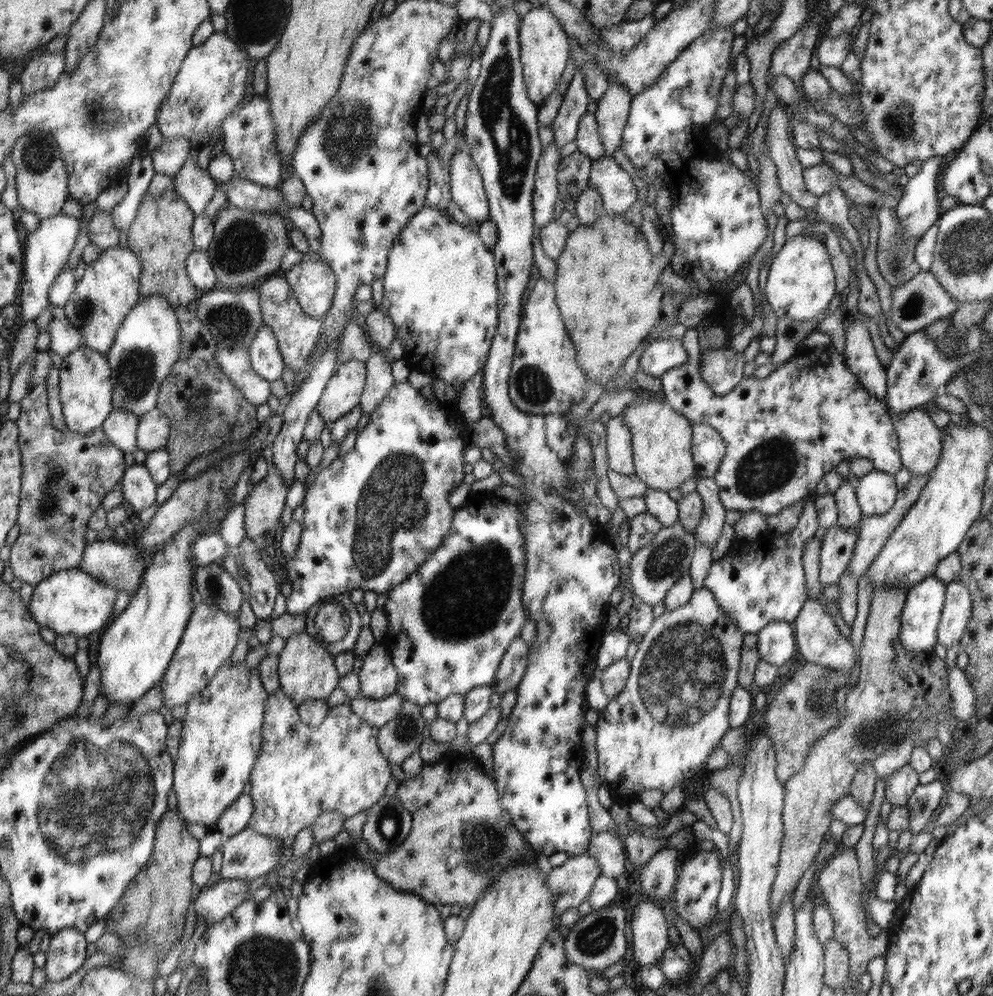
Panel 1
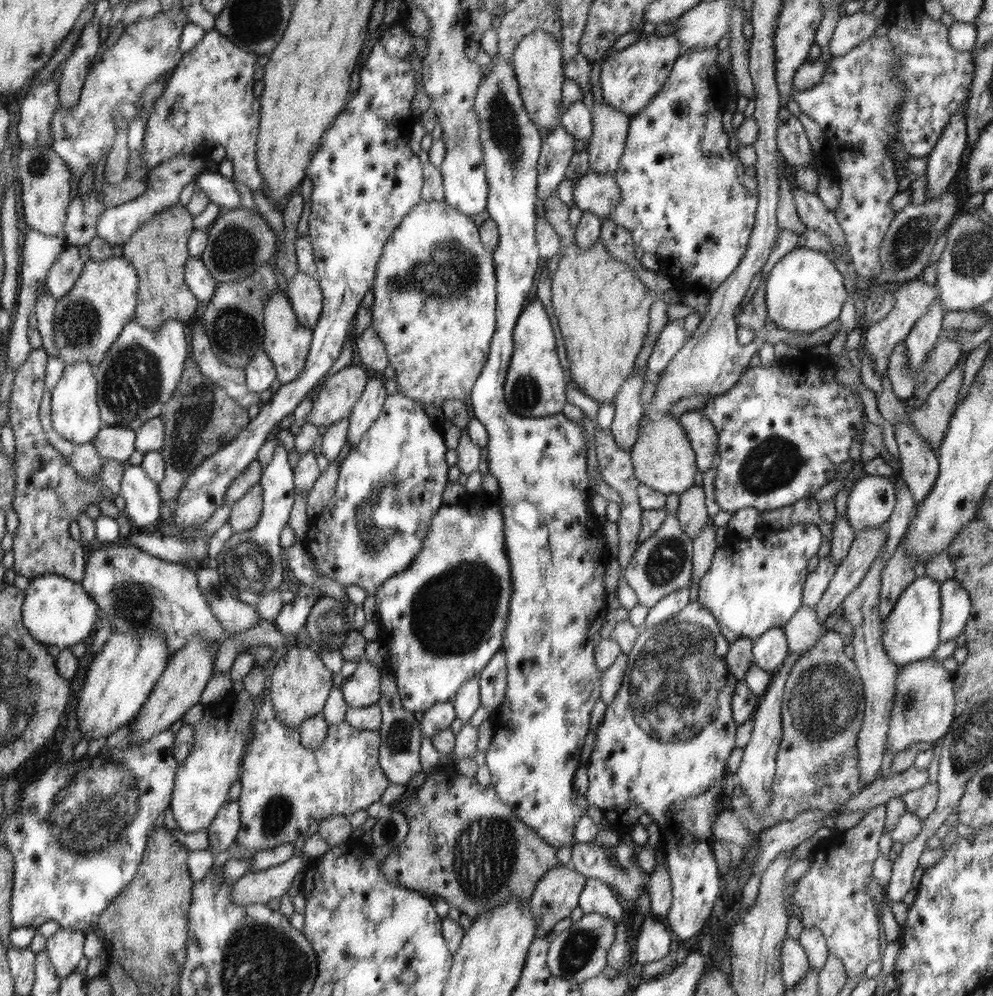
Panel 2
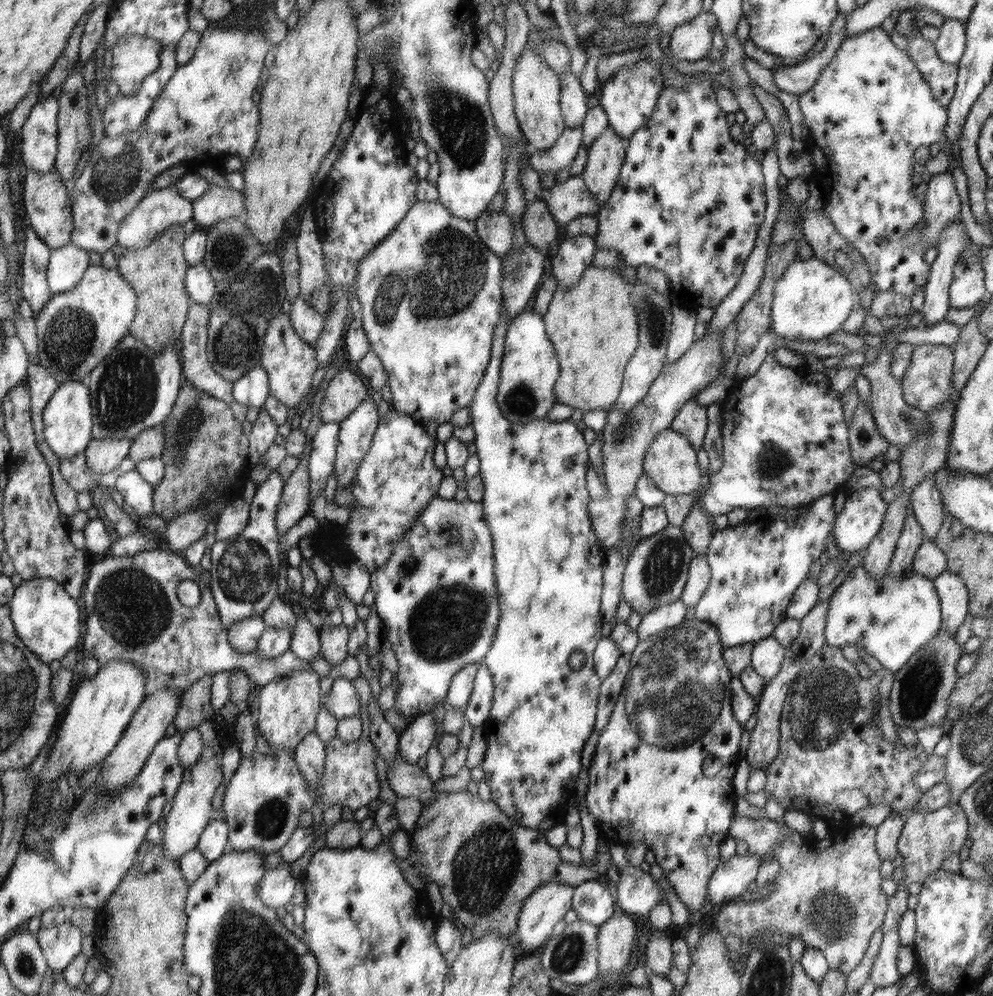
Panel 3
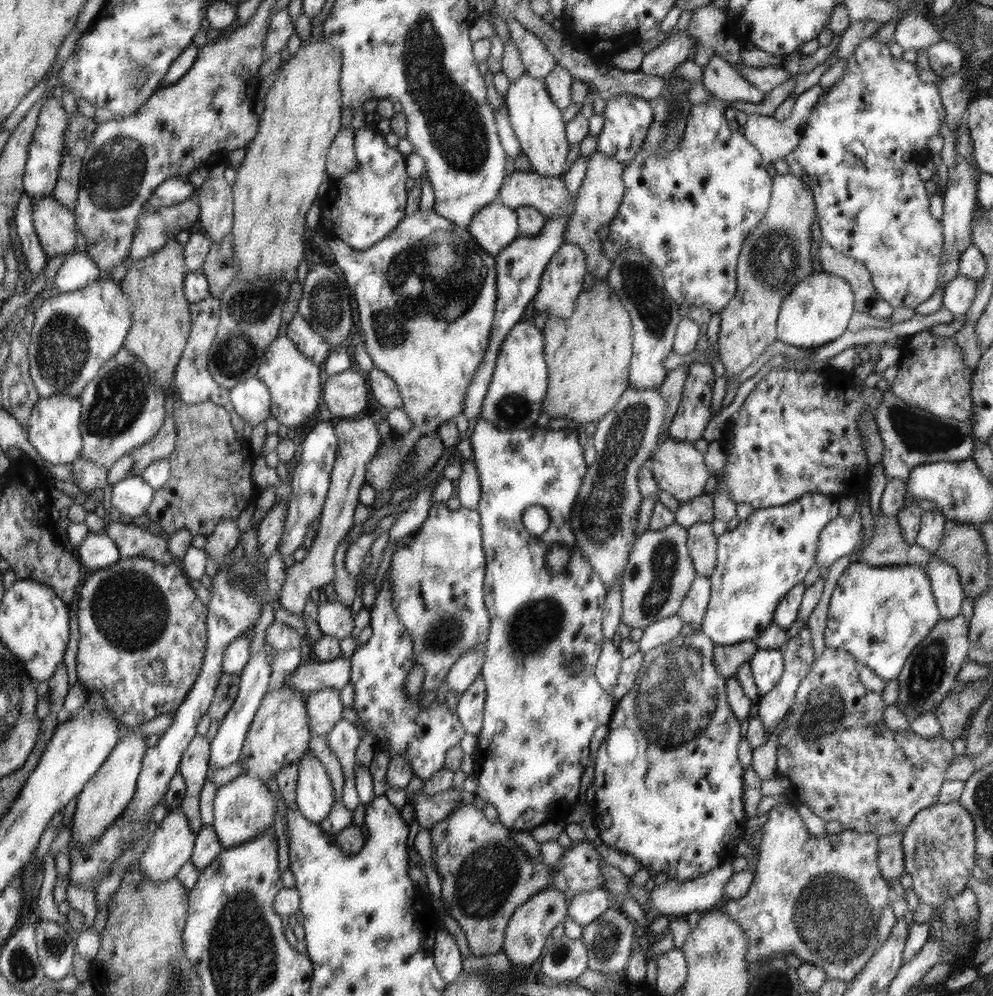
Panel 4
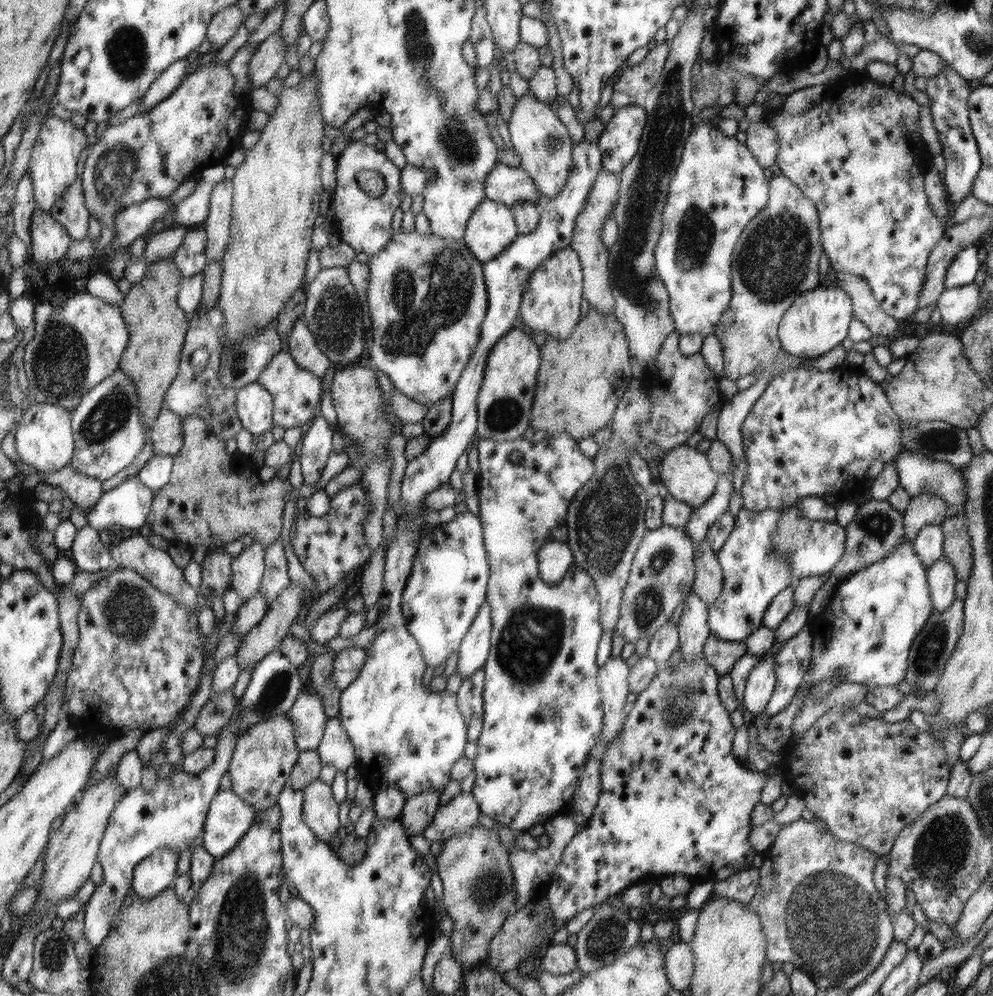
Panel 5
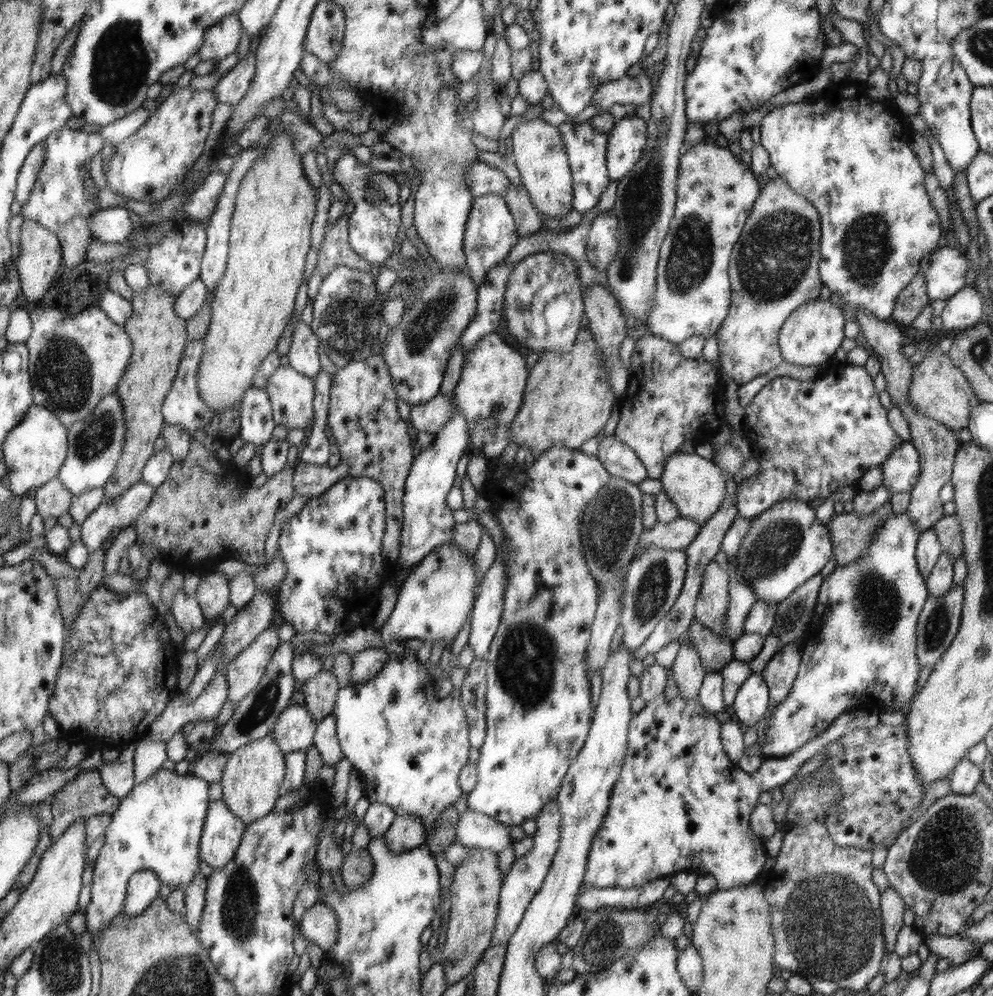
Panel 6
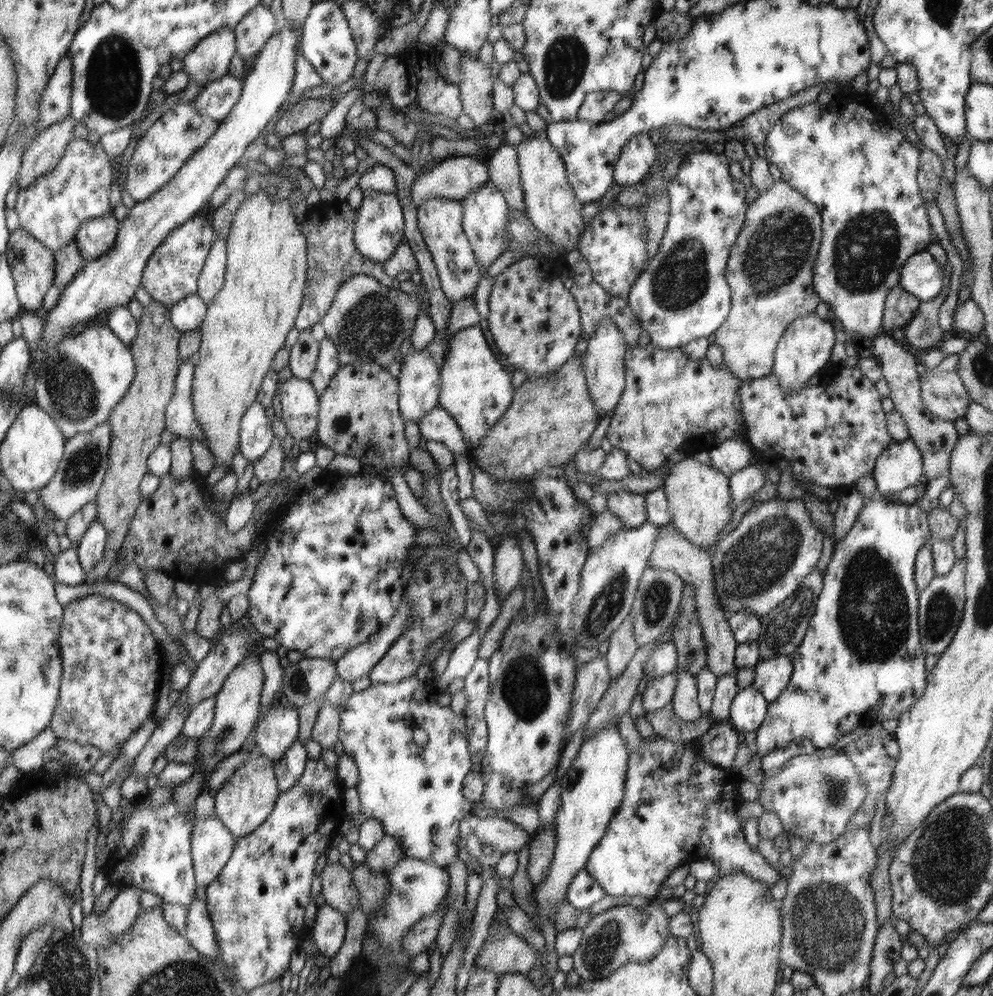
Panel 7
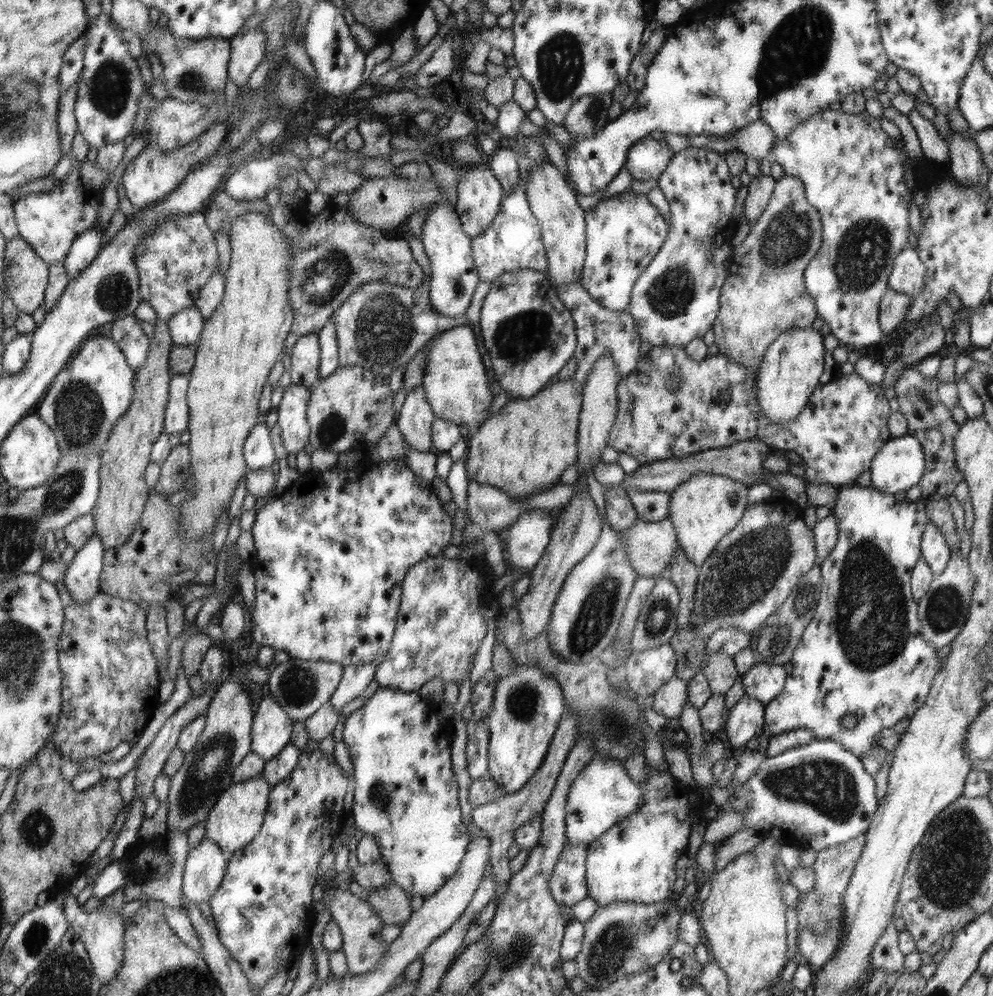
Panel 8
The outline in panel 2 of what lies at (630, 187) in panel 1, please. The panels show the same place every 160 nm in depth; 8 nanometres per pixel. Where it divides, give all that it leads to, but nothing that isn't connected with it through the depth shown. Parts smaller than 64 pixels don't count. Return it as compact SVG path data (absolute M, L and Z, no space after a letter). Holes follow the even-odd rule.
M590 168L573 185L573 206L578 207L582 213L588 211L604 219L622 202L621 188L618 188L616 177L612 174L602 176Z

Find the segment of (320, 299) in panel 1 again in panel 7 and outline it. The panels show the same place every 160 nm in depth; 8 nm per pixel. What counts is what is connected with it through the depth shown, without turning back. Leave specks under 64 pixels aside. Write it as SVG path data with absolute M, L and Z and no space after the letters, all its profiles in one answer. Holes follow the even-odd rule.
M310 329L300 332L296 344L289 351L289 367L294 377L310 380L320 358L320 344Z

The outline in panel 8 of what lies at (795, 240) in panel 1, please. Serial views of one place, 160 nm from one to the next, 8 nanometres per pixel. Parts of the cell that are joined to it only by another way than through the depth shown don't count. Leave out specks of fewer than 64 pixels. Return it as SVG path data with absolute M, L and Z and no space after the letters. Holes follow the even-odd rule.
M799 328L784 332L770 344L765 352L764 360L756 370L755 392L761 412L772 424L781 424L787 420L798 418L812 399L818 378L824 372L824 342L818 331L812 328Z

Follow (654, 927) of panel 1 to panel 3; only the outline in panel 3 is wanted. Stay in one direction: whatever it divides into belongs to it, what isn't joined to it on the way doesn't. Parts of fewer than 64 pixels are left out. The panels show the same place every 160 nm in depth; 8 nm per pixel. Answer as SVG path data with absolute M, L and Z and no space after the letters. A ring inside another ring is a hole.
M654 932L646 945L644 964L658 976L668 978L672 966L672 941L673 936L669 932Z

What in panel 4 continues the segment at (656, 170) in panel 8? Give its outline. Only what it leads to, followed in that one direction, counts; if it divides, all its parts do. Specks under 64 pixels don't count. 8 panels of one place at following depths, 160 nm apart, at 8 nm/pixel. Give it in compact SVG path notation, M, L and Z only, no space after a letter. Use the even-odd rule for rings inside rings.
M614 95L606 101L604 109L605 122L603 130L597 137L597 150L604 156L615 158L622 166L633 162L649 134L649 128L653 125L653 106L650 101L638 98L634 95Z

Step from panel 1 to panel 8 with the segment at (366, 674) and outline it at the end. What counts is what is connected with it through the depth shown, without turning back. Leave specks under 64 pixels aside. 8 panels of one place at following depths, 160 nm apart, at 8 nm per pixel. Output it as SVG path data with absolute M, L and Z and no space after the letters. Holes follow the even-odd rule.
M266 696L258 702L257 713L253 716L252 750L264 760L276 758L288 746L293 734L294 721L289 718L284 706L276 698Z

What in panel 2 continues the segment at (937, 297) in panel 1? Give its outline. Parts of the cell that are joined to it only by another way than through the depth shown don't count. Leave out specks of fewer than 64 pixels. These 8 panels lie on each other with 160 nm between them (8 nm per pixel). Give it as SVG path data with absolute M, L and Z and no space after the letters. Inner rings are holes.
M913 279L907 285L892 293L895 296L894 308L887 314L886 318L876 324L871 324L863 334L862 342L866 351L873 356L873 369L876 376L881 377L887 372L889 354L894 351L894 345L902 343L912 330L916 321L928 310L928 307L939 296L939 289L936 285L928 286L924 279Z

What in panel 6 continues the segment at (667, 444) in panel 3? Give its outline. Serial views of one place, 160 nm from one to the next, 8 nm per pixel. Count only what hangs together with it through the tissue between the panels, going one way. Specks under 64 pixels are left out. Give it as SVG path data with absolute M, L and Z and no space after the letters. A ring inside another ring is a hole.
M679 451L671 455L659 480L668 498L677 505L679 516L695 520L700 526L709 522L726 498L727 478L720 467L713 460L703 458L697 453L685 454Z

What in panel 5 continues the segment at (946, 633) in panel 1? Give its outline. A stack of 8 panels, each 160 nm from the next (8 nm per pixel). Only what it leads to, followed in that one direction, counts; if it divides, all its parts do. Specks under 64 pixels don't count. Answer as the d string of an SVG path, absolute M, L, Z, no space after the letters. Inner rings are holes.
M944 557L927 568L927 582L934 611L944 612L954 604L957 581L952 563Z

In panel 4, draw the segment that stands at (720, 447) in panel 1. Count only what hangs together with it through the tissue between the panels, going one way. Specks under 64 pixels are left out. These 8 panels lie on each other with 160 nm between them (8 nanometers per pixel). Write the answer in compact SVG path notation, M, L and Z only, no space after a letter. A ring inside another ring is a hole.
M692 363L687 372L676 414L669 424L669 437L695 443L703 438L702 432L712 416L710 396L716 380L710 363Z

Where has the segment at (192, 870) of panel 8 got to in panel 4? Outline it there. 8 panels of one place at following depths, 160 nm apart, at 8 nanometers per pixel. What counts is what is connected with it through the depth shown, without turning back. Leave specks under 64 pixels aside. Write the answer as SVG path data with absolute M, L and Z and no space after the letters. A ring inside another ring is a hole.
M245 772L230 783L218 787L215 791L214 820L211 826L223 848L236 847L266 830L274 829L276 804L276 797L266 787L266 783Z

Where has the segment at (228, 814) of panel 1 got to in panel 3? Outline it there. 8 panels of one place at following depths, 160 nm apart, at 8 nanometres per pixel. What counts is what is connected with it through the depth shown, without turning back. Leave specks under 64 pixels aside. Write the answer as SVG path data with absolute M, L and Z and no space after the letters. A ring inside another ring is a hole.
M220 813L214 822L210 822L206 826L205 832L201 834L200 842L197 844L197 849L209 862L218 860L228 851L228 835L228 823Z

